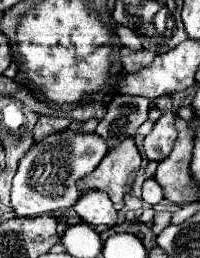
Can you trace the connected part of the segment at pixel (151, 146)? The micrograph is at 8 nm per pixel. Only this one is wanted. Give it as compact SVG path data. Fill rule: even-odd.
M159 96L159 100L153 100L153 106L161 110L161 118L155 122L153 130L145 136L145 154L149 160L163 160L165 156L169 156L169 152L173 150L173 144L177 140L173 98Z

